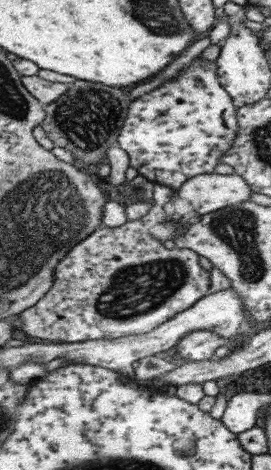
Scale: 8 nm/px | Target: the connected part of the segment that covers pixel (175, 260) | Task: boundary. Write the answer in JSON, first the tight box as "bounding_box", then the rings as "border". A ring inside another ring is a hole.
{"bounding_box":[19,184,209,343],"border":[[[153,184],[154,202],[144,216],[136,221],[126,221],[120,227],[101,227],[71,247],[55,265],[50,289],[35,305],[19,313],[20,331],[30,338],[64,343],[144,334],[204,297],[209,288],[209,273],[198,264],[198,255],[186,247],[164,249],[150,235],[150,227],[158,225],[164,219],[162,205],[172,195],[174,193],[171,188]]]}

